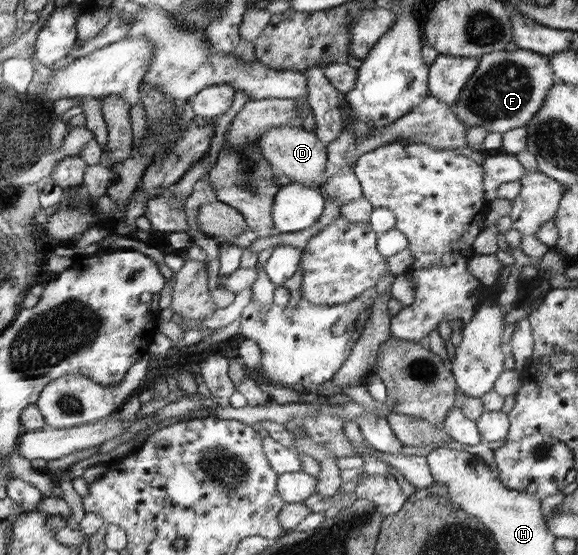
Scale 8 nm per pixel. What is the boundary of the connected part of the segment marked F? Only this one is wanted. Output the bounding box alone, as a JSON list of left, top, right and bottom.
[452,49,554,133]

